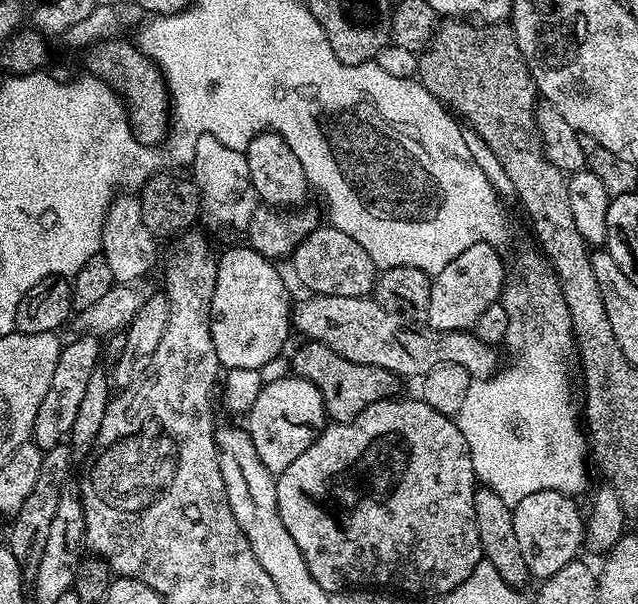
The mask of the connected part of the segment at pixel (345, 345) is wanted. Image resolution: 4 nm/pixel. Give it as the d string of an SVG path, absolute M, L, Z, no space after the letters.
M305 295L301 302L294 304L291 309L291 325L294 330L302 333L302 338L318 341L331 351L343 355L343 359L351 359L351 363L363 363L371 367L383 367L387 371L396 373L398 378L414 377L420 379L427 371L439 367L443 363L459 363L459 367L467 367L470 378L480 379L492 377L499 368L497 362L498 350L494 346L480 341L474 333L466 331L451 331L444 333L438 329L432 329L428 323L412 321L409 317L395 315L395 311L387 311L372 296L344 297L343 295Z

